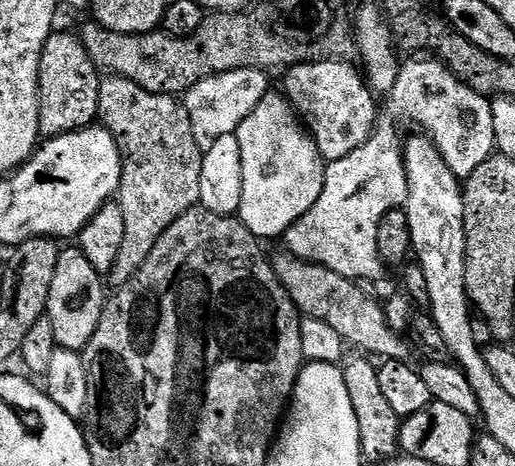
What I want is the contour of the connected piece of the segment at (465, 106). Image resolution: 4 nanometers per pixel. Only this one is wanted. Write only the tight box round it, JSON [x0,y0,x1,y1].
[284,57,496,281]

